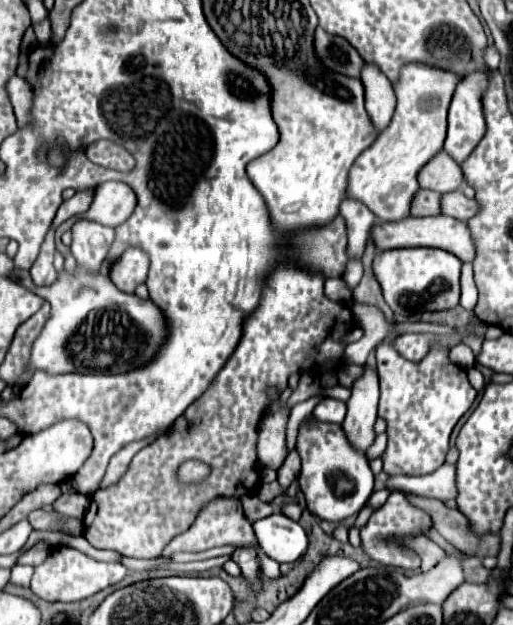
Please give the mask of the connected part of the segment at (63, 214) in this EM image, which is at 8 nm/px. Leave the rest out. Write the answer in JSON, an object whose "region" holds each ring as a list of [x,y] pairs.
{"region":[[[85,188],[85,192],[77,192],[77,194],[75,194],[73,198],[69,198],[69,200],[63,200],[63,204],[59,206],[57,216],[55,216],[55,220],[53,220],[53,228],[59,228],[65,220],[69,220],[69,218],[73,218],[73,216],[77,216],[77,214],[87,212],[89,206],[91,206],[91,202],[93,202],[93,192],[91,192],[91,188]]]}

